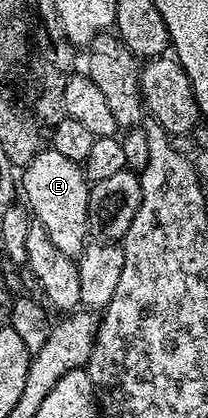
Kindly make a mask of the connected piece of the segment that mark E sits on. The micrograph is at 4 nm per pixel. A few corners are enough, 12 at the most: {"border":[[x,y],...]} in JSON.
{"border":[[44,148],[21,194],[49,240],[78,259],[89,241],[82,165]]}

